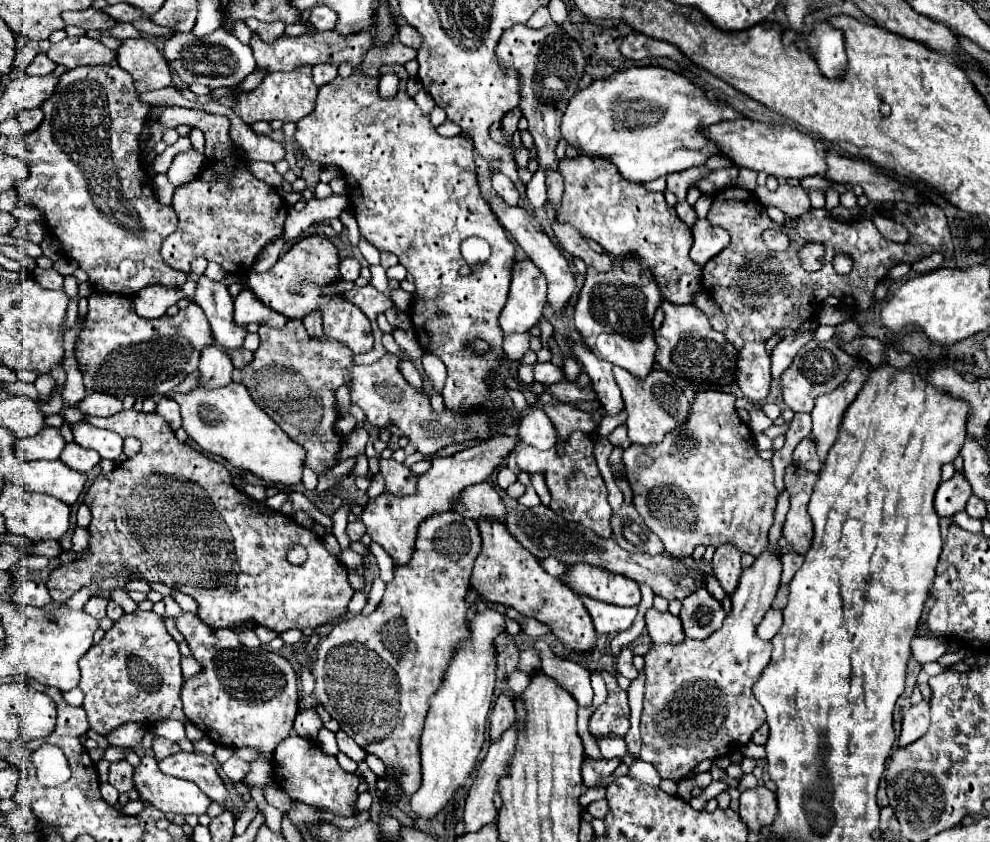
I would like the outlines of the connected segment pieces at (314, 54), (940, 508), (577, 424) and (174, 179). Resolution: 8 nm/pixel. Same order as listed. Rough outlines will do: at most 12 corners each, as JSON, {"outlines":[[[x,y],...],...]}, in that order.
{"outlines":[[[337,31],[279,37],[251,49],[257,67],[293,71],[299,65],[357,67],[373,33]],[[963,473],[943,481],[935,495],[941,517],[965,509],[971,485]],[[559,403],[541,409],[559,433],[557,449],[571,431],[597,431],[587,411]],[[187,149],[177,153],[169,183],[179,187],[201,173],[205,155]]]}

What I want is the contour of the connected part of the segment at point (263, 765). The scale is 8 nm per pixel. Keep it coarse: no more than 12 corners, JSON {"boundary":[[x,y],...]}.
{"boundary":[[257,759],[250,764],[245,785],[259,785],[261,789],[270,783],[273,765]]}

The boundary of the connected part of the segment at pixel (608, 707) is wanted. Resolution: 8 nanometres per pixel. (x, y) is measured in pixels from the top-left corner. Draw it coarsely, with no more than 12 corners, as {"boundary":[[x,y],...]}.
{"boundary":[[601,673],[609,691],[607,701],[591,715],[593,735],[629,729],[627,693],[613,673]]}

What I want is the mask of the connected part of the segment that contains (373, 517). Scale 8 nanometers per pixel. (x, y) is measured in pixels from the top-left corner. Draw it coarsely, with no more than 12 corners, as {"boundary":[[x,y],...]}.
{"boundary":[[497,435],[431,459],[413,495],[383,493],[361,515],[367,535],[407,565],[425,517],[487,481],[519,437]]}

